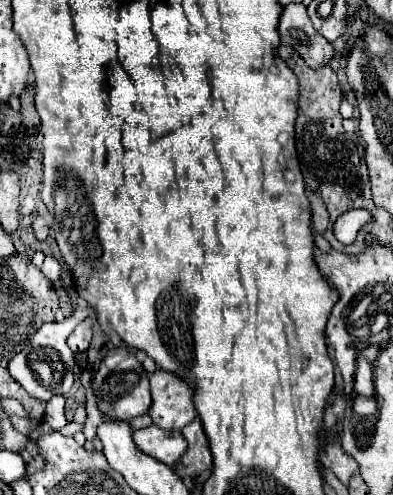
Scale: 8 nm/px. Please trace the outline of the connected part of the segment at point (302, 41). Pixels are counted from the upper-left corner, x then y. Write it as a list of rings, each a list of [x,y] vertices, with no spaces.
[[[292,3],[284,7],[278,31],[282,43],[292,45],[302,55],[306,65],[310,65],[312,69],[320,69],[328,65],[336,55],[334,43],[320,37],[320,33],[316,33],[306,13],[306,5],[302,3]]]

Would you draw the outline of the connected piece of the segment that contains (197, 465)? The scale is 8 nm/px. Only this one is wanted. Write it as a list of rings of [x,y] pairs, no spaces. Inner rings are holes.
[[[200,417],[188,423],[182,429],[182,435],[188,443],[188,449],[180,457],[180,461],[174,465],[176,475],[184,479],[184,477],[194,477],[212,469],[212,455],[210,455],[210,447],[208,447],[202,423],[200,423]]]

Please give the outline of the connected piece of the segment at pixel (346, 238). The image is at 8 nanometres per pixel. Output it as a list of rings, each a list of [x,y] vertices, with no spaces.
[[[356,209],[356,211],[348,211],[344,215],[340,215],[334,223],[334,235],[336,239],[340,239],[344,245],[350,245],[354,243],[356,239],[356,233],[368,223],[372,221],[372,215],[368,211],[362,211],[362,209]]]

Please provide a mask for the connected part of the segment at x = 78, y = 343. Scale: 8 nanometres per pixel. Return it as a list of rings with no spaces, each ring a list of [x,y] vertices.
[[[86,319],[80,323],[80,327],[76,327],[70,337],[68,337],[68,347],[74,351],[74,353],[84,353],[90,345],[90,339],[92,339],[92,323]]]

